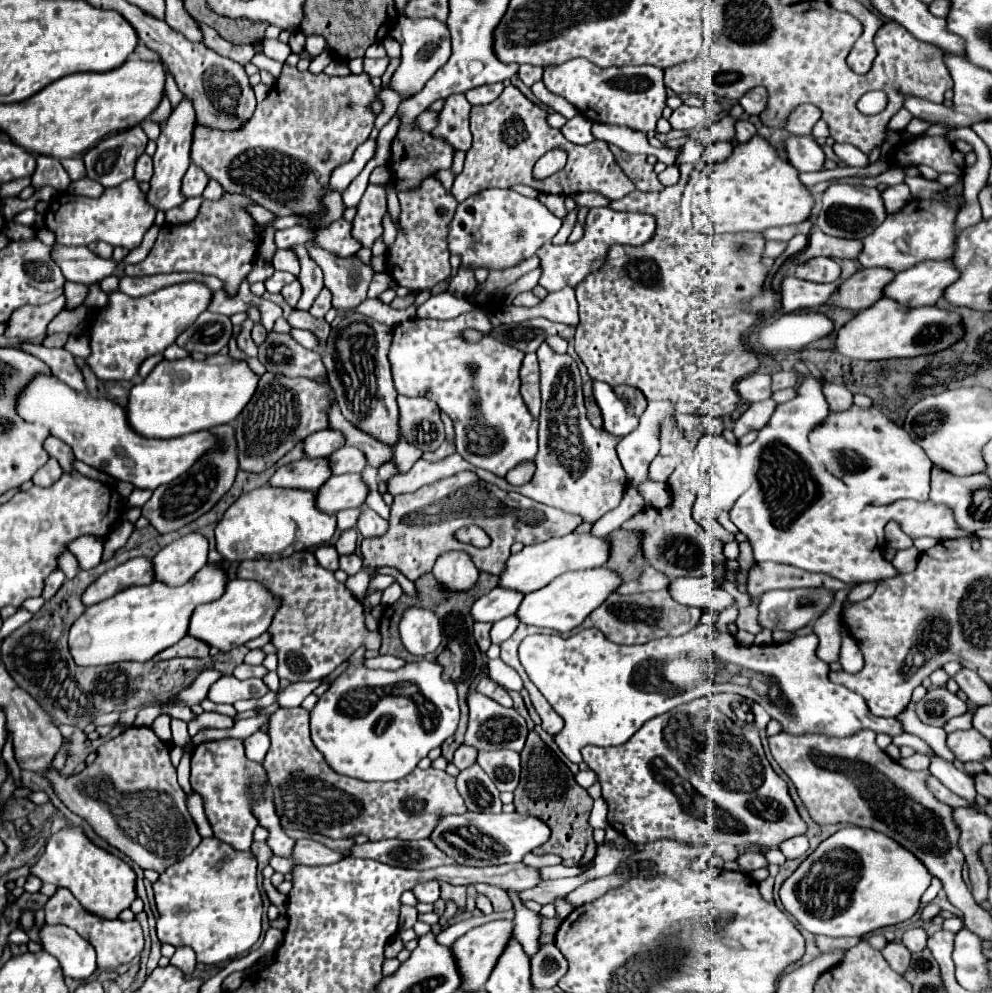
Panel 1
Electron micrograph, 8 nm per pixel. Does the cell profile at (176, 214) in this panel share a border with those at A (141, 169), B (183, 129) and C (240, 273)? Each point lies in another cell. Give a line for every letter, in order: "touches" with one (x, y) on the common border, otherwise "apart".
A: apart
B: touches (176, 206)
C: touches (189, 221)

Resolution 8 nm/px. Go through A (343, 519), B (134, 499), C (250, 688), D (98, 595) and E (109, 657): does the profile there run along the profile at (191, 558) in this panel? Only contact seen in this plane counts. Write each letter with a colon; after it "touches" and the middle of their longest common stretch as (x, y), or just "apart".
A: apart
B: apart
C: apart
D: touches (153, 567)
E: touches (185, 581)

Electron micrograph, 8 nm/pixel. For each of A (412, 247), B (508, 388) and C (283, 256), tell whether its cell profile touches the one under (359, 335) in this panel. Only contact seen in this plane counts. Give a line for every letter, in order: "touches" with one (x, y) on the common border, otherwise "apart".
A: apart
B: touches (389, 363)
C: apart

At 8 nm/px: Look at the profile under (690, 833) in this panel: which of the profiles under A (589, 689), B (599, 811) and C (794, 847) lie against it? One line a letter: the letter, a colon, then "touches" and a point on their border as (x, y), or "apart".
A: touches (639, 729)
B: touches (607, 809)
C: touches (791, 837)

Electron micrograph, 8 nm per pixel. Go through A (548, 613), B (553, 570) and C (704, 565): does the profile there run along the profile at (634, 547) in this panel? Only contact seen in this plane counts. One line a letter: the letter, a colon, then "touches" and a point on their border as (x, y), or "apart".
A: touches (616, 571)
B: touches (610, 550)
C: touches (641, 541)

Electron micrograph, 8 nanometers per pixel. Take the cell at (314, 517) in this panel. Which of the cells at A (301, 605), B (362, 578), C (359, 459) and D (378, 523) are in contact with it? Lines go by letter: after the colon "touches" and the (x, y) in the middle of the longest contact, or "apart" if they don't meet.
A: touches (279, 557)
B: apart
C: apart
D: apart

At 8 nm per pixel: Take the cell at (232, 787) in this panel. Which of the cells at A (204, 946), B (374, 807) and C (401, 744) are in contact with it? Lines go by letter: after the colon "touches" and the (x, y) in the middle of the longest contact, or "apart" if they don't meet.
A: touches (230, 844)
B: touches (266, 775)
C: apart

